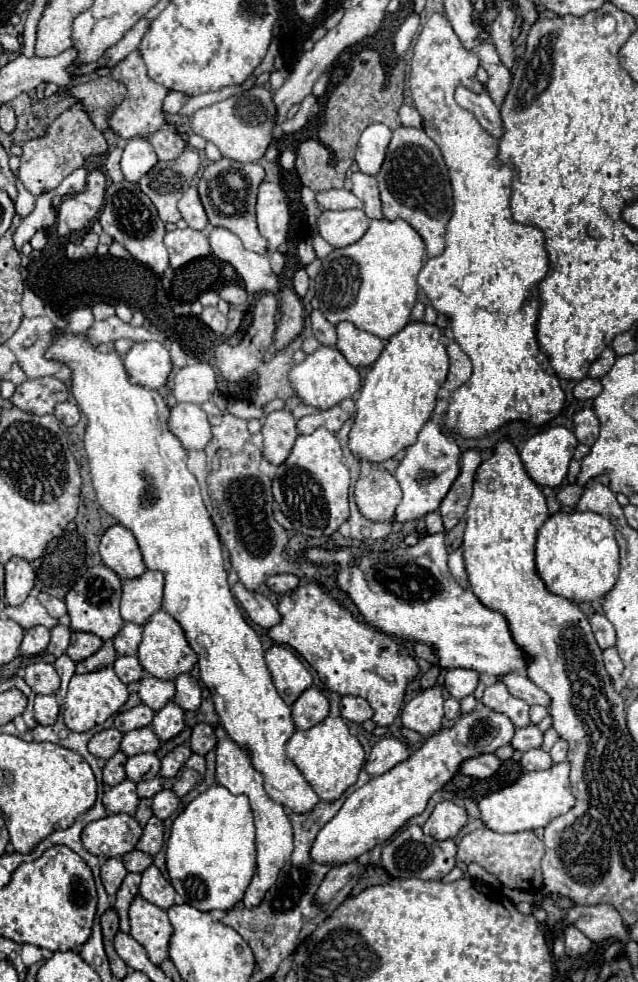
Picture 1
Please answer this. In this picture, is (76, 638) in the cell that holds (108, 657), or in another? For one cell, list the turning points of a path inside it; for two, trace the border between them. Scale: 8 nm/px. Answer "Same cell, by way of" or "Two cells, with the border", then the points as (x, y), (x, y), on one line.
Two cells, with the border (76, 664), (79, 661), (87, 660), (87, 657), (98, 651), (104, 642)

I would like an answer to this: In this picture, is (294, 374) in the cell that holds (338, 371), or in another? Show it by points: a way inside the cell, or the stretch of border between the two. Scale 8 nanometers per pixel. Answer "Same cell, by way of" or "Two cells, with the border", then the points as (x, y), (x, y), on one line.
Same cell, by way of (317, 371)

